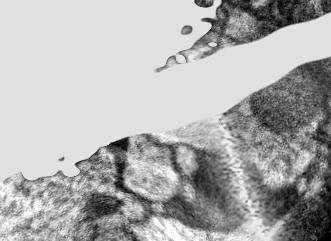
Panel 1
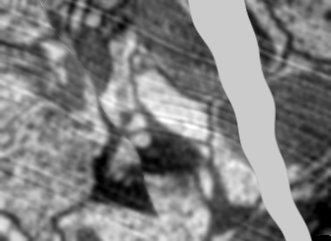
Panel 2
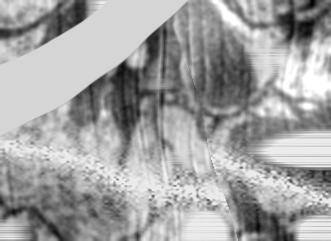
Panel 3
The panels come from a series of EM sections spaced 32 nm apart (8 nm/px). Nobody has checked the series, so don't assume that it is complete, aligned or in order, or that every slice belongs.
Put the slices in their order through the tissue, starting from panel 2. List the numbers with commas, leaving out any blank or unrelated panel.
2, 3, 1

